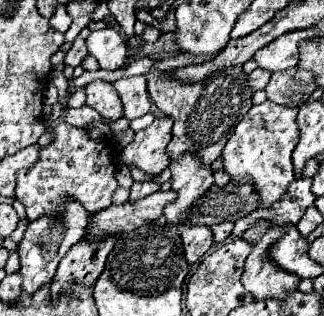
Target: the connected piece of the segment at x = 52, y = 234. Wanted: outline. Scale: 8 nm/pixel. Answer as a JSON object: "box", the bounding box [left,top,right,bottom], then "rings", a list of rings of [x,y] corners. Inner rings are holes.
{"box":[18,199,88,293],"rings":[[[66,199],[62,211],[50,213],[50,215],[42,215],[42,217],[30,221],[30,225],[28,225],[26,233],[24,233],[24,239],[18,245],[20,271],[22,271],[22,277],[24,277],[22,289],[26,293],[34,293],[42,285],[48,285],[52,281],[52,277],[56,275],[56,269],[58,269],[58,263],[60,263],[62,255],[66,255],[66,251],[74,243],[78,243],[78,239],[84,235],[86,223],[88,223],[88,213],[74,199]]]}

